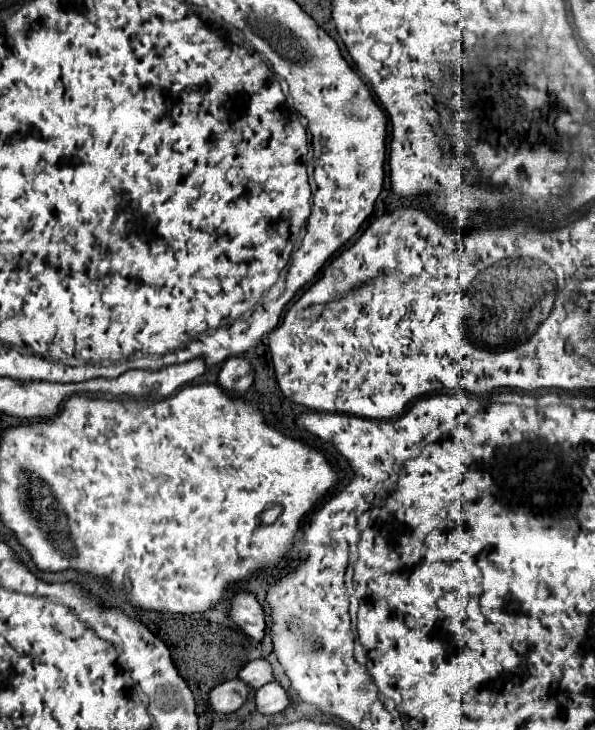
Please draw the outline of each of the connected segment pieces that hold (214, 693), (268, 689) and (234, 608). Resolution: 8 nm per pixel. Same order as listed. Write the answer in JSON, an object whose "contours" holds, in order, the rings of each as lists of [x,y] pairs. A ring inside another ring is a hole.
{"contours":[[[[229,680],[215,686],[209,692],[209,706],[217,714],[231,714],[243,706],[243,702],[247,700],[247,694],[249,694],[249,686],[245,682]]],[[[269,682],[255,692],[255,706],[257,712],[261,714],[277,714],[285,710],[287,704],[289,704],[289,696],[279,682]]],[[[239,590],[233,598],[229,598],[229,602],[231,602],[229,606],[231,622],[235,622],[251,638],[261,640],[265,630],[265,612],[255,600],[255,596],[251,592]]]]}

